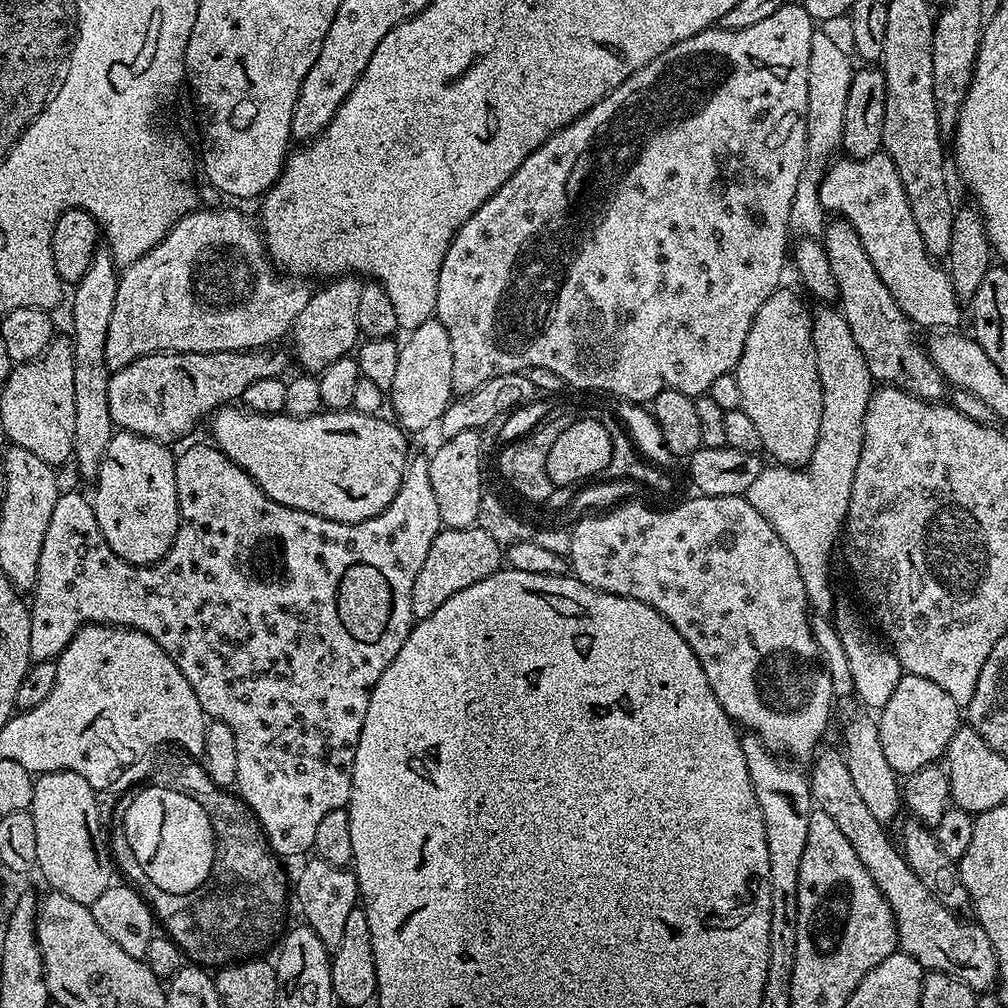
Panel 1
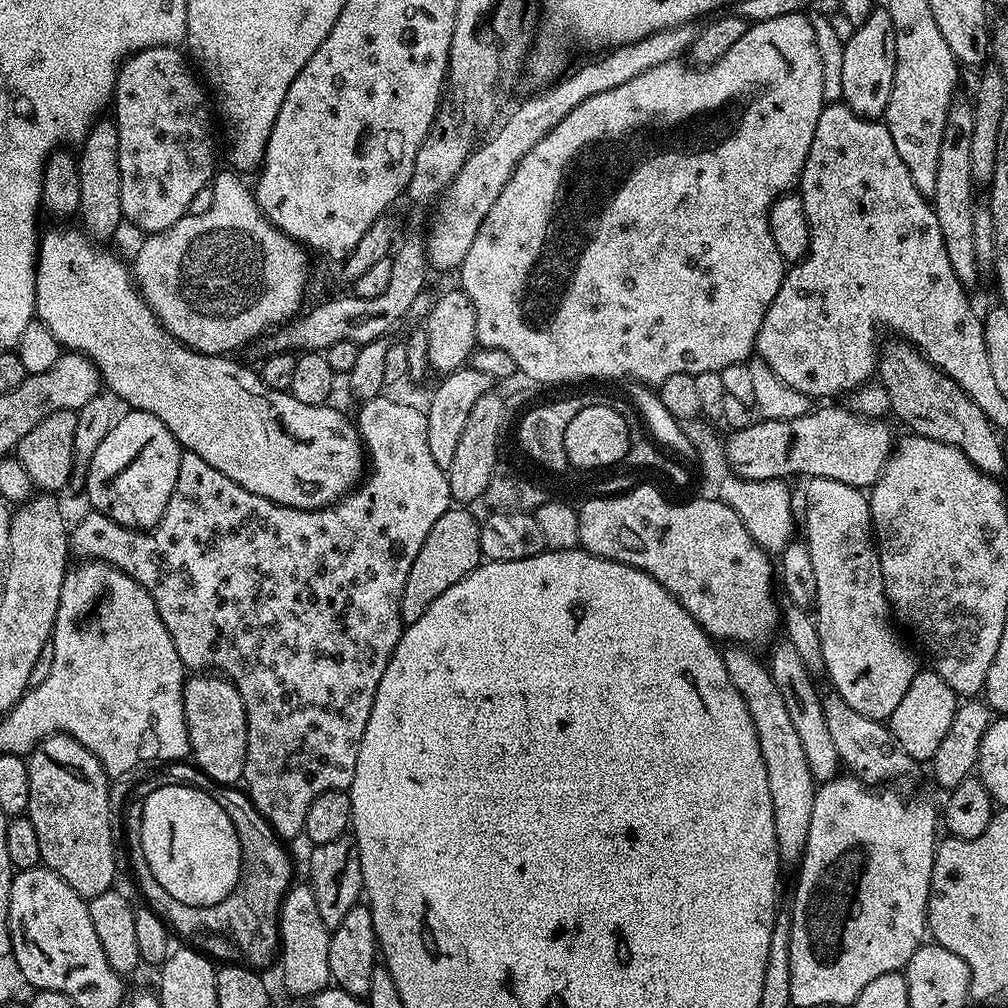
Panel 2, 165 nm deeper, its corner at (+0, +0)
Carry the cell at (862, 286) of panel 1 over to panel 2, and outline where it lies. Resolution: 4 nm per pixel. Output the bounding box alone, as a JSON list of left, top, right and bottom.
[878,338,1004,478]

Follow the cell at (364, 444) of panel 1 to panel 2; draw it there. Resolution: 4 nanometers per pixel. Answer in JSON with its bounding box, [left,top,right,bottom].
[35,227,366,508]

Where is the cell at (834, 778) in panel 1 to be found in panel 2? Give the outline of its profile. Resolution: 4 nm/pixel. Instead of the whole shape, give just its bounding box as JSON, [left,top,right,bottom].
[766,638,842,782]

